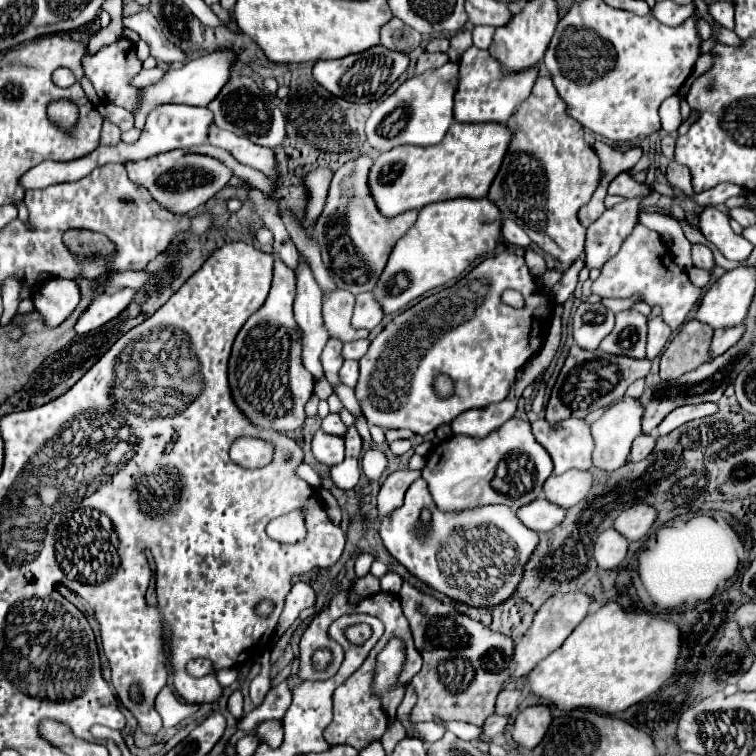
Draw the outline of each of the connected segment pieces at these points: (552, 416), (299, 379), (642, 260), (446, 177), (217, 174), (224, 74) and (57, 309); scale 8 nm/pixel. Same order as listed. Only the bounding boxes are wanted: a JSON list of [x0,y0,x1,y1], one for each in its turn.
[[545,346,651,422],[229,258,315,432],[591,222,703,330],[369,122,513,216],[125,150,231,212],[133,48,233,128],[35,278,79,326]]

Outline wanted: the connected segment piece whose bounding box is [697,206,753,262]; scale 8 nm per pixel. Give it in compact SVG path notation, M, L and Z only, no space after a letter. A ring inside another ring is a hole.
M713 206L703 208L701 214L699 214L699 224L697 226L699 226L701 234L711 244L715 244L727 260L743 262L751 254L751 250L753 250L751 242L747 242L745 238L737 236L731 230L727 214L721 212L719 208L713 208Z

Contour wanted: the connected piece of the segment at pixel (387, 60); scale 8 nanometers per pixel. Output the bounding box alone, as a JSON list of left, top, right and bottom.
[313,44,409,104]

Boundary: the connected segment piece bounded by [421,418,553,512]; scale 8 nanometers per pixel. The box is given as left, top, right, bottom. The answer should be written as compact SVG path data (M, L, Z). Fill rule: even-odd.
M511 418L509 422L505 422L491 434L487 434L485 438L453 436L449 440L441 442L427 458L425 466L421 468L421 474L429 484L429 490L431 490L431 496L435 500L437 508L443 512L461 512L461 510L471 510L471 508L485 506L485 504L487 506L505 504L511 510L519 510L521 506L527 506L529 502L533 502L541 496L541 486L553 474L553 462L551 462L547 450L535 440L535 436L531 432L531 424ZM509 454L525 454L529 458L529 462L533 462L535 474L537 474L533 490L521 494L521 498L515 498L515 500L511 500L505 494L497 494L497 490L491 488L493 470L497 470L499 462L505 460Z

